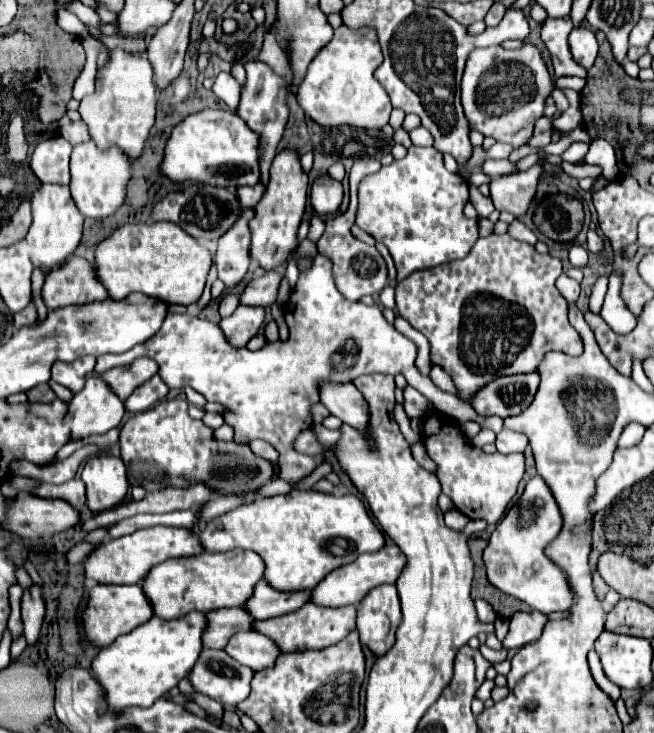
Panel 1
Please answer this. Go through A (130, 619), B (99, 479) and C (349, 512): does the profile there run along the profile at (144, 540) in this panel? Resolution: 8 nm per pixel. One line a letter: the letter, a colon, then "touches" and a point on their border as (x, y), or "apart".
A: touches (120, 584)
B: apart
C: touches (200, 541)

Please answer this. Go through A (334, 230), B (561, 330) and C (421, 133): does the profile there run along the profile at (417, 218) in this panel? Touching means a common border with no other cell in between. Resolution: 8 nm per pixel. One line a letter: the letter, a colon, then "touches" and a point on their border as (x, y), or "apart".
A: touches (358, 192)
B: touches (441, 263)
C: touches (422, 146)

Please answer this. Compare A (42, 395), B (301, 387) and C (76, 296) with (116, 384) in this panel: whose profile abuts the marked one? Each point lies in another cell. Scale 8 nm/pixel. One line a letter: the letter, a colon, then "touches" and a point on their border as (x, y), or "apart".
A: apart
B: touches (130, 363)
C: apart

